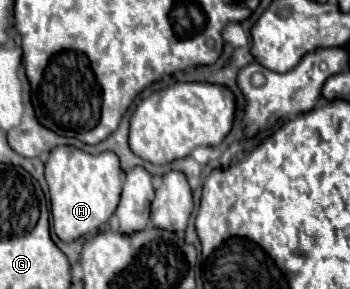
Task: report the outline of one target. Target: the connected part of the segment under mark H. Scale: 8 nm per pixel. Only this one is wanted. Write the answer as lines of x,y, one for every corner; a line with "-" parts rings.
57,146
45,164
45,180
51,194
53,230
59,240
73,242
85,234
97,234
113,216
121,194
119,160
113,152
87,154
71,146

